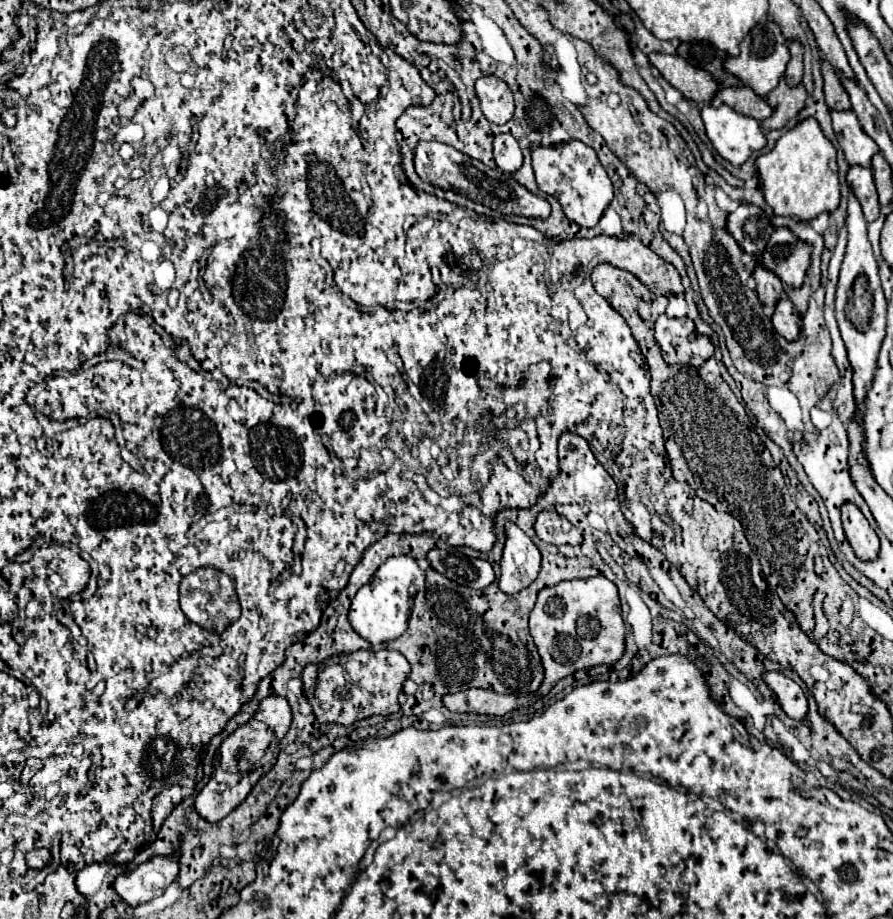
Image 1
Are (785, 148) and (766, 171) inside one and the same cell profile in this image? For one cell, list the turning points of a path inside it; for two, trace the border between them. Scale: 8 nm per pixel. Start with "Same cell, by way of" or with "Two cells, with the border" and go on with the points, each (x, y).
Same cell, by way of (779, 163)

